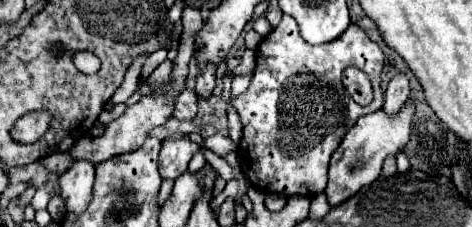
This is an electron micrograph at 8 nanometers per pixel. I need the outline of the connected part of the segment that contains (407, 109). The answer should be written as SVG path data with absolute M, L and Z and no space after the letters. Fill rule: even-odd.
M408 100L406 106L402 108L402 112L398 116L386 116L384 110L378 110L374 114L366 114L362 116L356 126L346 134L346 138L342 140L340 148L332 154L330 160L330 170L328 170L328 186L324 190L326 200L330 206L338 206L344 200L352 198L362 186L372 184L382 170L382 160L386 156L394 156L398 154L410 134L410 118L414 112L414 104ZM338 168L338 170L332 170Z

